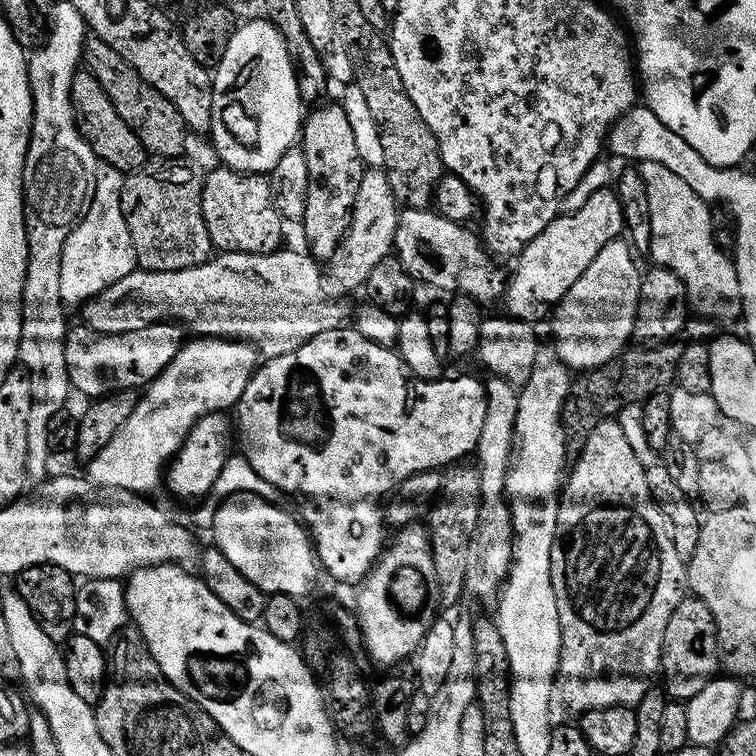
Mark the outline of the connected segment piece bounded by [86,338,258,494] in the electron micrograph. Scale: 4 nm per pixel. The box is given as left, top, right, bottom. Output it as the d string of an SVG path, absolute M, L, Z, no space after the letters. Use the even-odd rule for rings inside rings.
M192 338L174 354L170 366L166 366L146 391L136 401L134 410L130 410L130 418L118 426L114 438L102 446L102 450L87 461L87 479L101 488L121 488L137 494L152 494L156 487L161 487L166 465L175 456L176 451L184 445L188 432L208 412L224 412L231 409L240 399L242 390L246 390L246 382L252 377L258 364L258 353L251 343L243 340L225 340L223 338Z

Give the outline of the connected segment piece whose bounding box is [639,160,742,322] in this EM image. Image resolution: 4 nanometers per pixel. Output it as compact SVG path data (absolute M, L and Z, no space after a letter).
M643 161L639 165L646 194L649 195L650 208L650 244L647 255L651 263L668 268L686 286L691 311L700 318L713 321L736 320L742 316L738 270L735 259L728 256L716 245L716 236L712 233L713 209L678 174L658 166L658 162Z

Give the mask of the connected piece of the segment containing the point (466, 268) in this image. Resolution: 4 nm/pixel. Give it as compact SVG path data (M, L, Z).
M404 206L397 214L392 246L413 280L421 285L433 284L449 294L457 292L469 296L480 306L486 306L496 296L497 261L484 247L481 237L477 233L475 236L468 228L463 223L441 216L431 207Z

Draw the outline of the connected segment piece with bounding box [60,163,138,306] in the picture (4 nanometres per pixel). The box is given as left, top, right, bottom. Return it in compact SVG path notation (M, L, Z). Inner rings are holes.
M97 163L96 181L92 183L92 195L84 215L77 220L66 238L66 246L62 246L62 279L60 280L60 297L65 305L83 305L84 301L96 296L106 286L114 286L118 278L126 278L138 266L134 246L130 242L130 230L126 226L126 218L122 214L122 186L125 173L119 172L114 166Z

